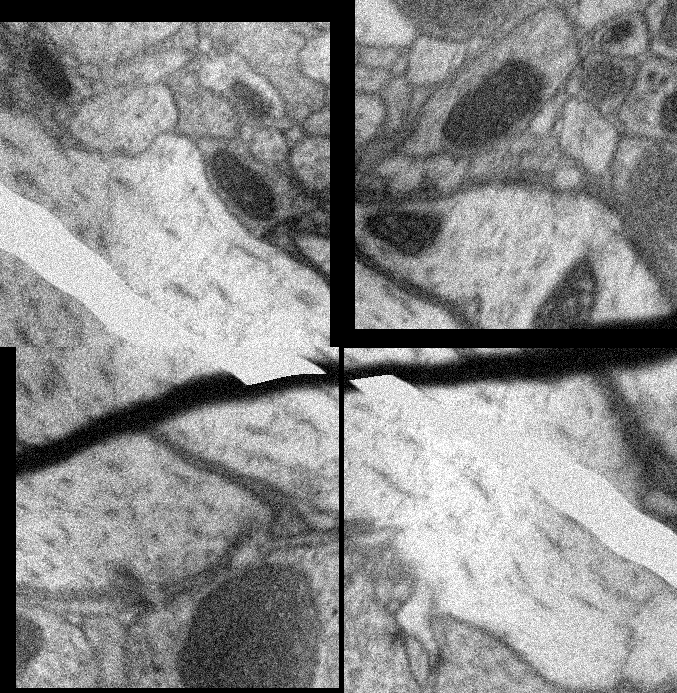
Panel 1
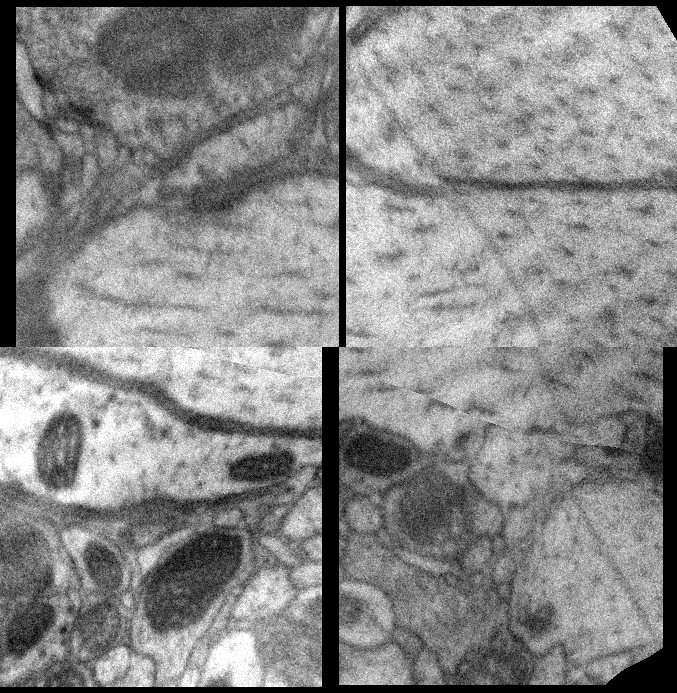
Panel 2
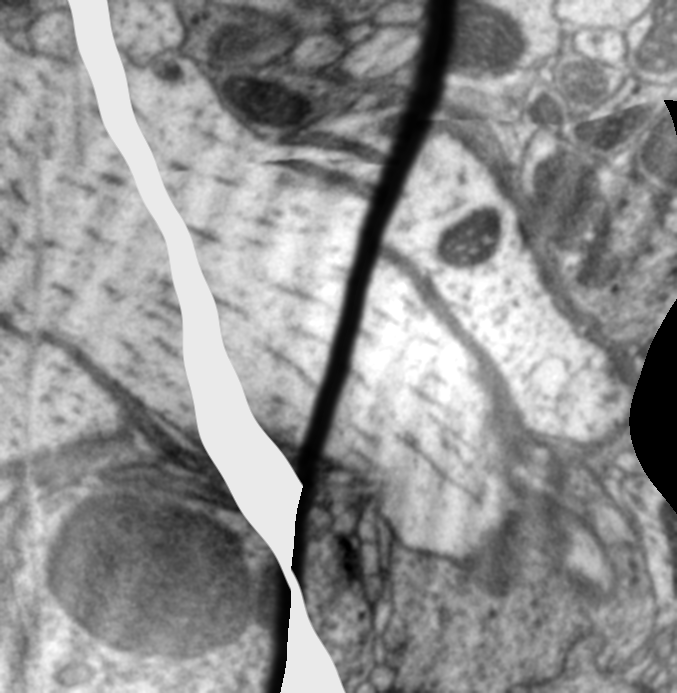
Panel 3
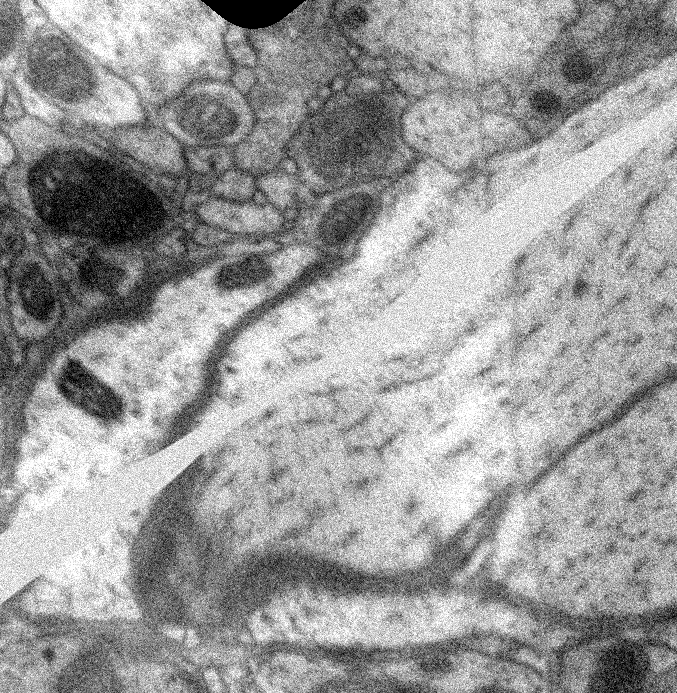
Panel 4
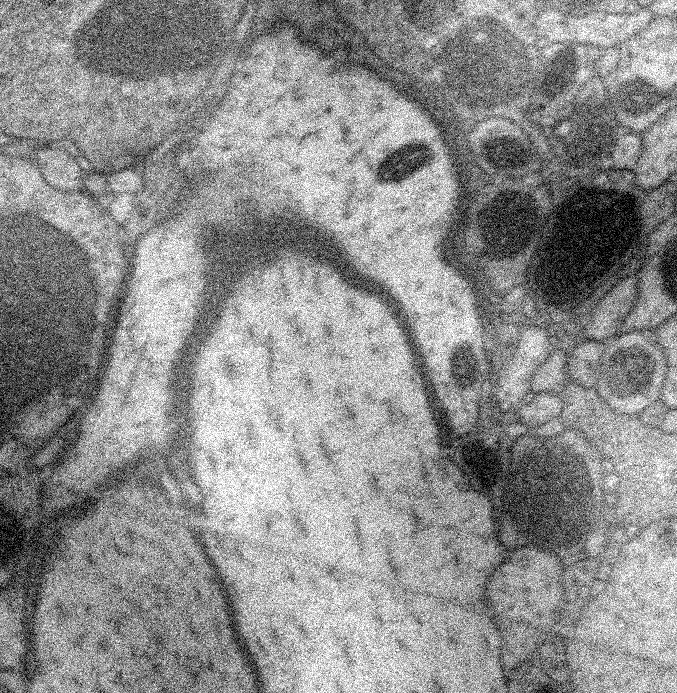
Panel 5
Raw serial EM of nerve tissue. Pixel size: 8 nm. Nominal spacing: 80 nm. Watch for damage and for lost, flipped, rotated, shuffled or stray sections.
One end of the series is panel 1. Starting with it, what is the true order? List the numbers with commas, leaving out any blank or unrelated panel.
1, 3, 2, 4, 5

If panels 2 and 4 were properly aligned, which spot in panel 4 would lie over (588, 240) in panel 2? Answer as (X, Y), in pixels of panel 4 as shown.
(598, 361)

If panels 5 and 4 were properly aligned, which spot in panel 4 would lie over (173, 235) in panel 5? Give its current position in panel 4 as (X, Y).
(241, 607)

